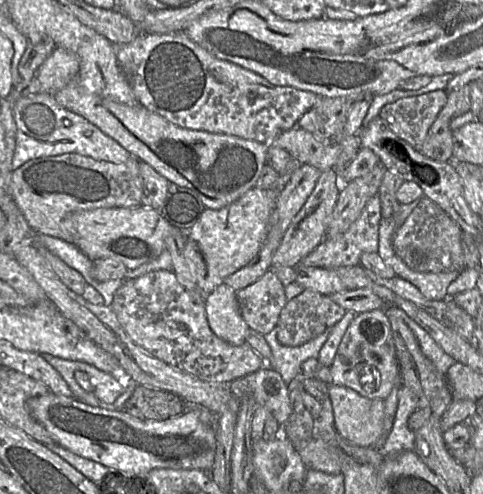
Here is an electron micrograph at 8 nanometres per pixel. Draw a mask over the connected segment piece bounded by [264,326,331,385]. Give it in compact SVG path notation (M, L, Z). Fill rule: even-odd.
M278 326L264 335L271 348L270 367L277 371L288 385L301 373L301 366L309 358L318 359L319 352L327 341L331 330L327 330L301 346L286 346L278 339Z

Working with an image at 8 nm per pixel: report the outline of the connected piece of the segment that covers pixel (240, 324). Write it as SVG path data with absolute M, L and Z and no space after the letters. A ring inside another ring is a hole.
M223 283L206 295L206 316L211 330L227 343L239 346L246 342L248 325L242 318L237 291Z

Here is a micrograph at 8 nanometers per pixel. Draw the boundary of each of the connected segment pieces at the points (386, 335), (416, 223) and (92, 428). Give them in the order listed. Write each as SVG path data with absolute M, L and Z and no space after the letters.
M383 308L356 315L344 333L330 366L331 383L345 386L370 399L385 400L399 382L393 332Z
M422 197L418 205L396 230L393 236L395 253L417 272L462 271L464 260L461 248L462 230L458 224L434 201Z
M48 392L43 396L27 400L26 407L54 440L70 452L98 462L111 470L117 470L128 476L147 476L156 468L211 470L216 454L216 418L213 413L202 407L188 407L177 417L162 421L141 420L123 410L105 407L93 407L74 397L66 397Z

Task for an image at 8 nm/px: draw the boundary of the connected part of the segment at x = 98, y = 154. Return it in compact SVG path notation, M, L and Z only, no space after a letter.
M29 94L20 97L13 108L13 120L16 133L11 171L33 159L67 153L111 163L125 163L132 158L132 155L116 140L103 133L84 117L59 105L52 94Z

